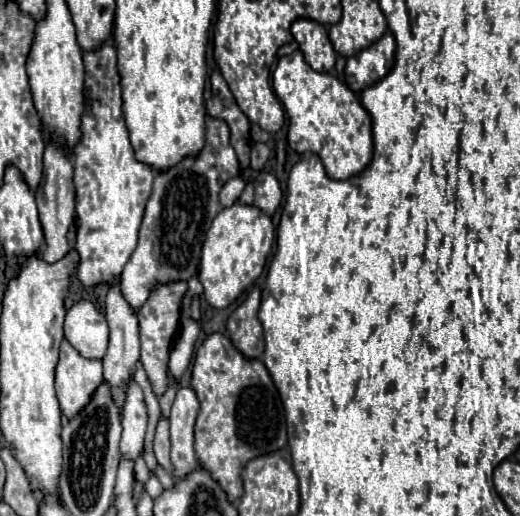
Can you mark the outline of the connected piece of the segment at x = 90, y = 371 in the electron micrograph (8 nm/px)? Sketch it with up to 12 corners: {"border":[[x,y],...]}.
{"border":[[67,341],[55,389],[67,419],[81,413],[103,383],[97,359],[83,359]]}

